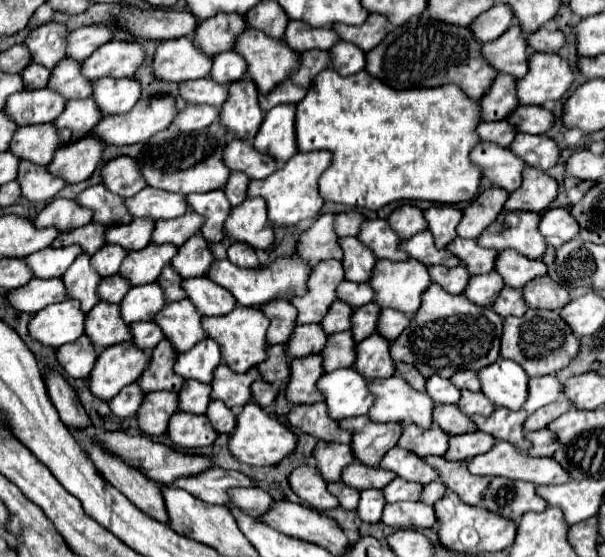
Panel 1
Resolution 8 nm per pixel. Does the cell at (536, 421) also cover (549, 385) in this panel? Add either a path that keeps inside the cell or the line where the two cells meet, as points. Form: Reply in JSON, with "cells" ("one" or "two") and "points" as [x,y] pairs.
{"cells":"two","points":[[529,414],[535,413],[537,410],[540,410],[542,407],[545,407],[546,405],[559,401],[563,396]]}

